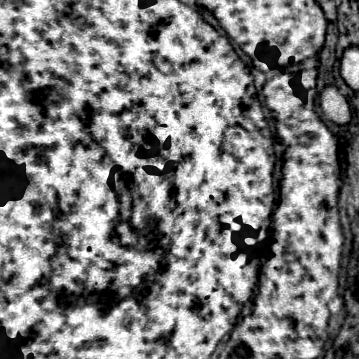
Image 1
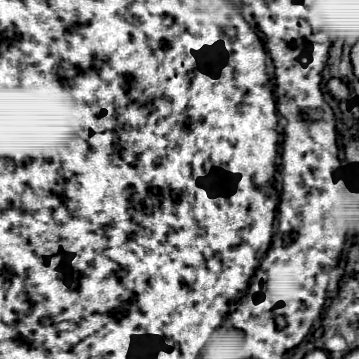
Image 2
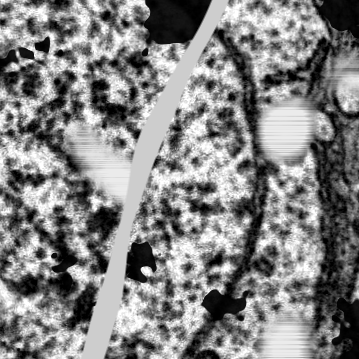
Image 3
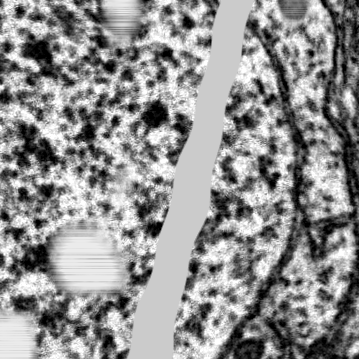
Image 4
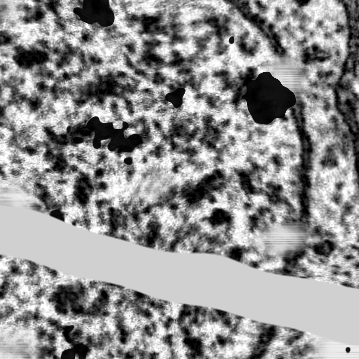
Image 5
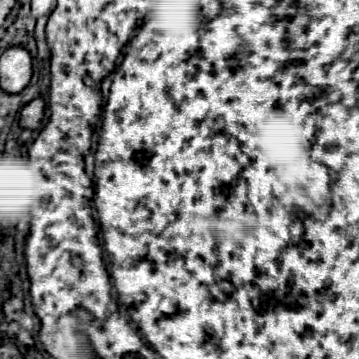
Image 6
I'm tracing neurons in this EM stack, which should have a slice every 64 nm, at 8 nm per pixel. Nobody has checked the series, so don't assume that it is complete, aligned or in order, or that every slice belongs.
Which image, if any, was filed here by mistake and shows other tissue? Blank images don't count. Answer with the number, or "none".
none

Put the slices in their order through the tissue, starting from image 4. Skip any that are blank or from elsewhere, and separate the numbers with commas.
4, 5, 2, 3, 1, 6

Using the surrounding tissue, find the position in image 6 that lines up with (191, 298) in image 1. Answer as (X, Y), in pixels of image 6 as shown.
(183, 301)

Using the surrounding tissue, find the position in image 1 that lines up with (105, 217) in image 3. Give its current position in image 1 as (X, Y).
(148, 227)

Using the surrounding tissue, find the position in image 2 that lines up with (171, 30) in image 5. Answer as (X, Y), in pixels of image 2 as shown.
(162, 4)

